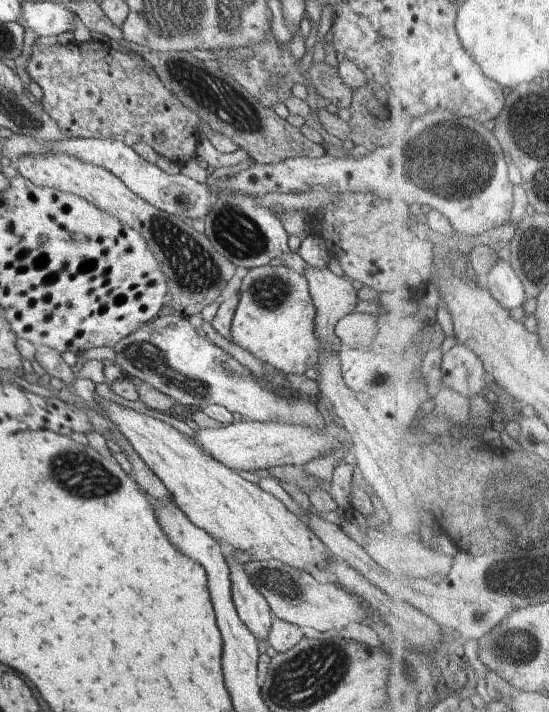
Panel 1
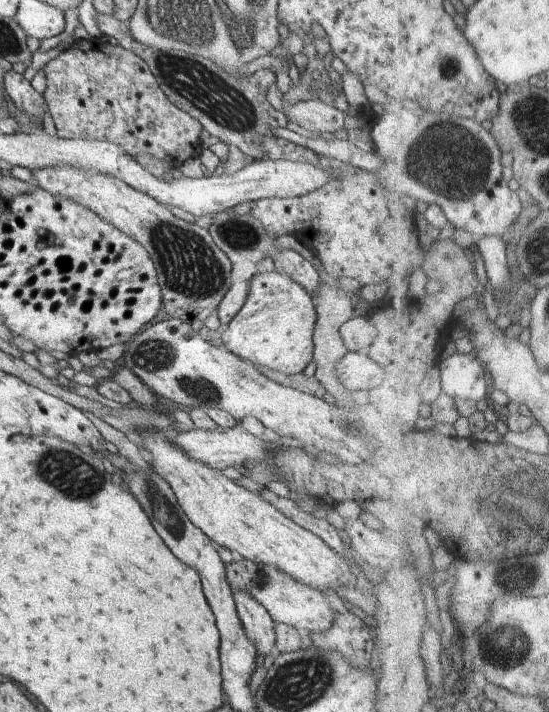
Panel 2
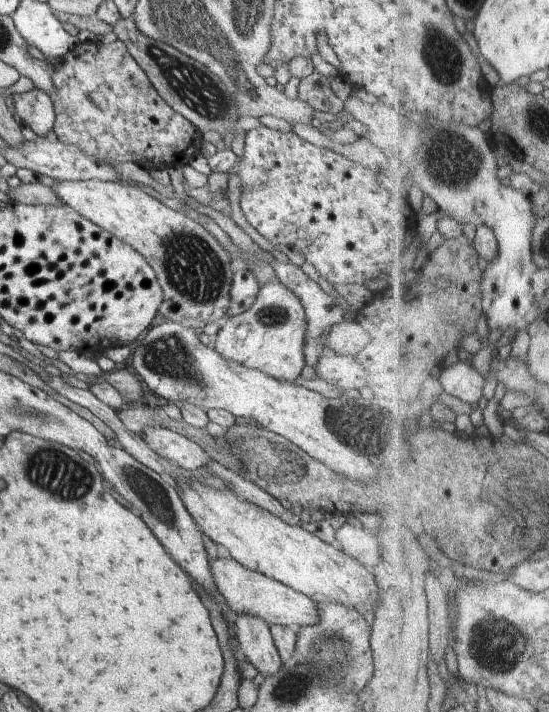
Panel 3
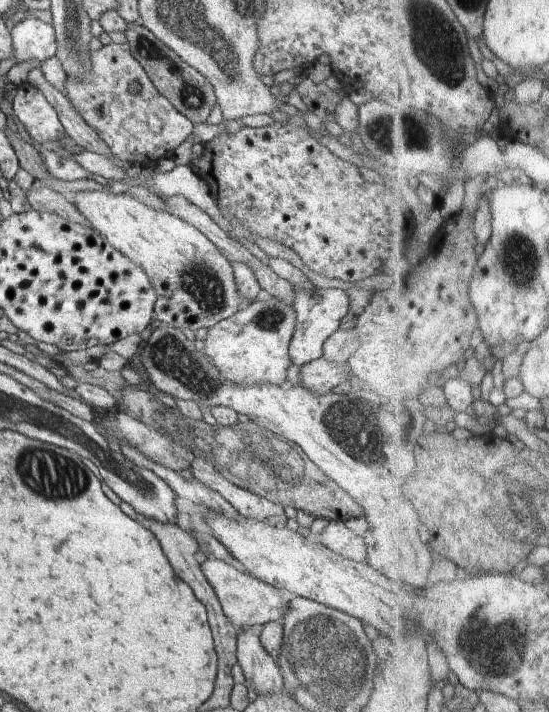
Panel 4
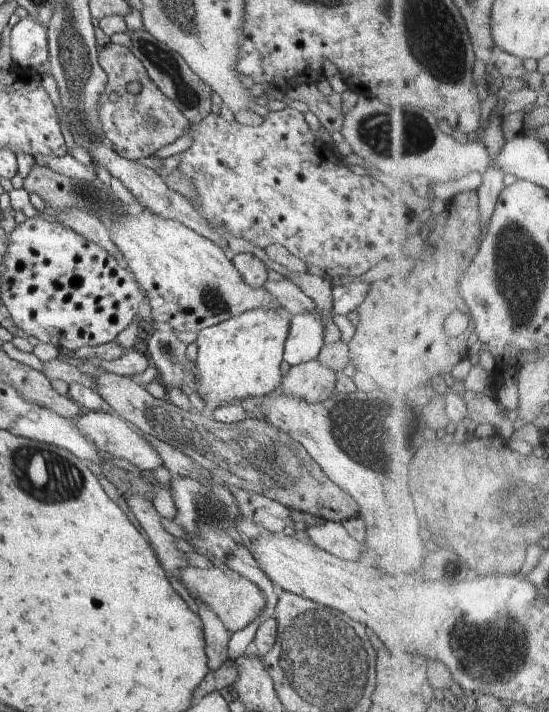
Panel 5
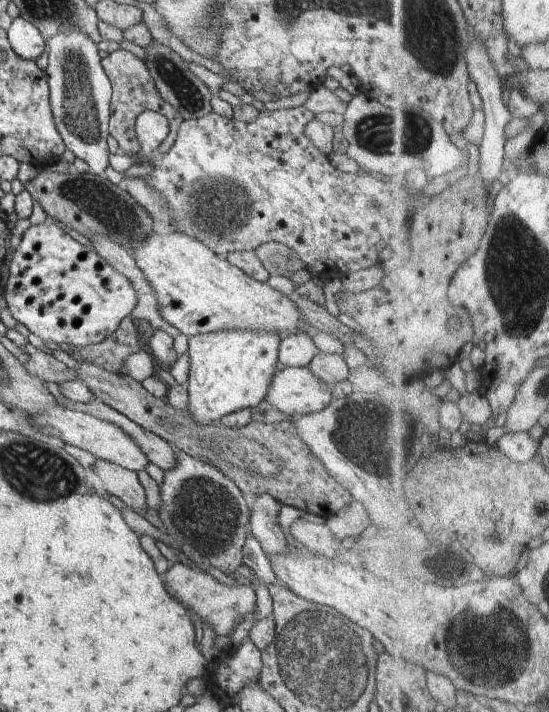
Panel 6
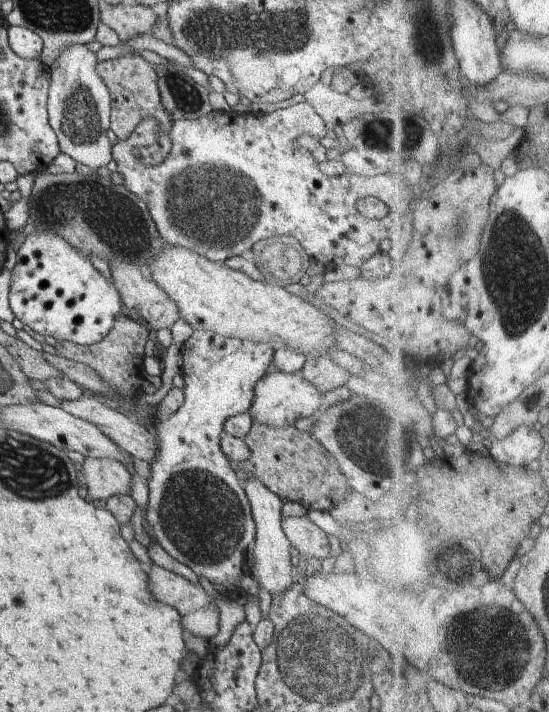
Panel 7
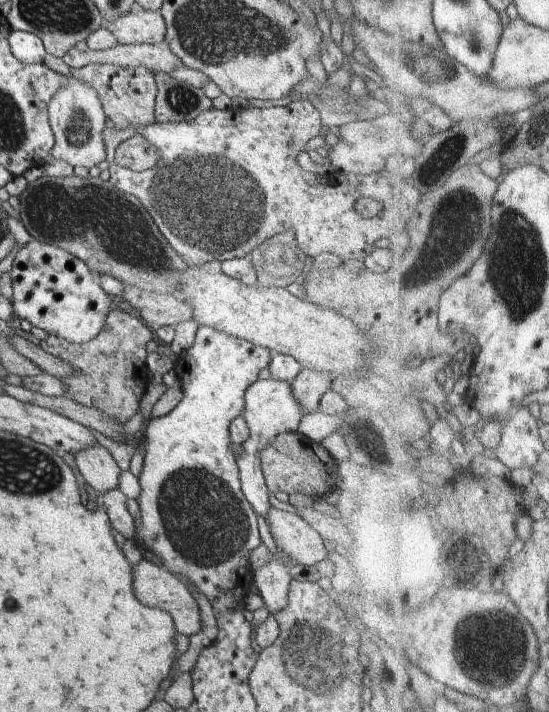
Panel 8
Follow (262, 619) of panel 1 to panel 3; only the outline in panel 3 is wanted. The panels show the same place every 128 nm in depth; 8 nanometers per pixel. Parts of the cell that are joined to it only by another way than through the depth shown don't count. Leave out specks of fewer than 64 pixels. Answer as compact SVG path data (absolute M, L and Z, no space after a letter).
M239 614L233 619L235 637L245 660L257 669L258 674L274 676L282 668L283 660L274 646L270 625L250 614Z

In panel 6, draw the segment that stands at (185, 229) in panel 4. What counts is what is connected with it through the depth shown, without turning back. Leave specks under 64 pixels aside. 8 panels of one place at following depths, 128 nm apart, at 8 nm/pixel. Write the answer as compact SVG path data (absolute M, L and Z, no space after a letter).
M173 229L168 234L158 234L151 230L146 240L138 242L136 248L129 251L136 261L136 266L141 268L142 274L146 276L146 280L158 296L162 318L186 336L193 337L221 330L255 330L274 332L283 339L290 334L310 331L290 296L273 289L267 282L258 282L250 278L243 270L230 264L228 259L223 260L214 254L205 243L198 242L198 239L190 238L190 235L182 234L181 231Z

